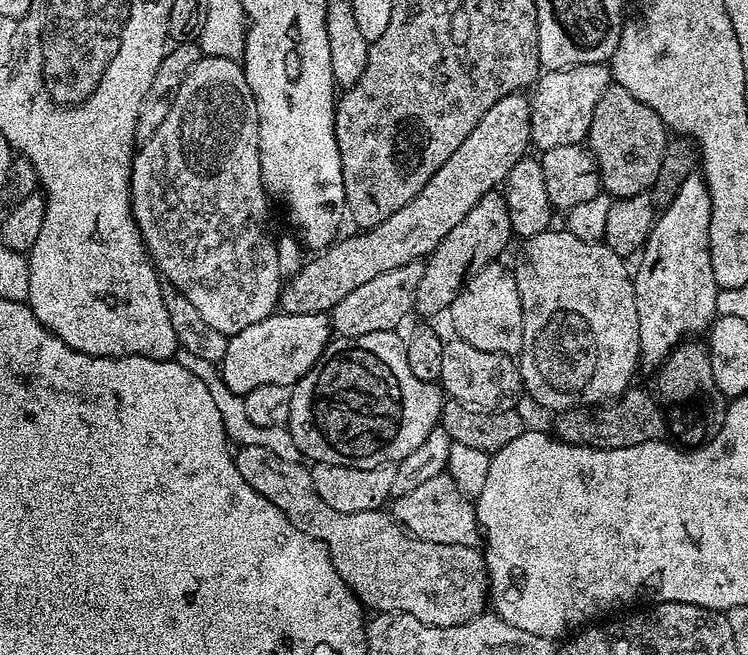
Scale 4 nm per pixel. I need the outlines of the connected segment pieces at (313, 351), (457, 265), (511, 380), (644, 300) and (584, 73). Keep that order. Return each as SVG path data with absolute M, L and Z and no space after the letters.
M319 312L318 314L273 314L267 316L266 318L262 318L262 322L254 322L254 326L246 326L246 330L238 330L238 334L227 337L225 356L218 363L220 376L233 394L240 397L243 397L250 390L254 390L258 386L270 386L271 384L274 386L295 386L320 361L320 355L326 350L328 341L333 339L333 336L331 319L323 312Z
M503 191L487 192L474 206L474 210L470 210L470 214L466 214L466 218L462 218L462 222L458 222L458 226L454 226L454 230L450 230L450 234L446 234L446 238L442 238L431 256L427 257L422 282L418 282L416 290L415 315L436 316L439 312L447 313L454 298L464 287L470 269L477 272L487 264L497 263L511 240L514 240L514 233Z
M459 338L451 339L444 340L439 378L443 391L451 399L471 404L473 408L496 410L512 402L516 395L521 395L520 366L513 357L501 352L478 350L478 346L470 346L470 342Z
M693 174L682 182L682 190L674 194L674 202L666 206L656 217L648 240L639 253L640 265L634 268L632 285L638 306L638 338L640 339L640 364L643 367L659 369L664 359L684 340L697 334L707 333L718 315L716 299L722 289L714 278L714 266L710 266L710 214L712 203L703 175Z
M607 63L579 64L553 72L545 71L530 92L531 143L543 150L587 141L590 122L594 118L594 106L598 106L598 98L602 98L609 83L610 68Z

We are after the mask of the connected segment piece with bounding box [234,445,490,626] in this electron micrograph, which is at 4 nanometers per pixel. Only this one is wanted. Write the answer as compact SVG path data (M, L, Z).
M250 445L248 447L241 447L235 453L234 459L238 474L242 474L242 478L246 478L246 482L250 482L250 486L254 486L254 490L258 490L258 494L265 496L274 506L278 506L278 510L282 510L282 514L286 514L286 518L290 518L290 522L294 526L298 526L298 530L310 534L310 538L314 538L326 546L326 550L332 559L334 570L338 570L342 582L346 582L346 586L350 586L350 590L358 597L365 609L371 610L373 613L401 612L402 614L414 614L414 618L418 618L418 622L426 622L430 626L454 626L462 622L470 622L475 616L479 616L485 611L486 601L490 596L488 591L488 570L484 566L483 555L477 549L458 546L457 544L426 542L417 536L409 536L392 519L391 515L384 510L377 510L375 512L339 512L338 510L334 510L330 506L326 506L326 502L322 502L322 498L318 498L318 494L314 490L312 473L303 463L295 464L294 462L284 462L281 458L278 458L272 453L268 453L266 449L259 448L258 446Z

